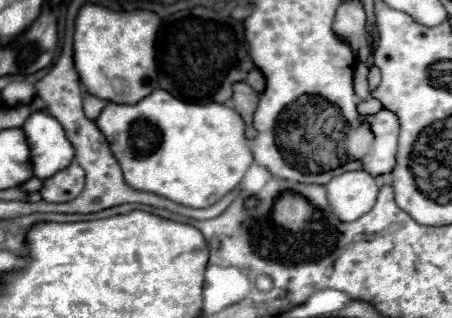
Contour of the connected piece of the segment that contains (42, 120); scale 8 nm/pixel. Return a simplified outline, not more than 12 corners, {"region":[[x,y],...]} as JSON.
{"region":[[36,110],[26,124],[34,176],[46,180],[74,160],[56,118]]}

